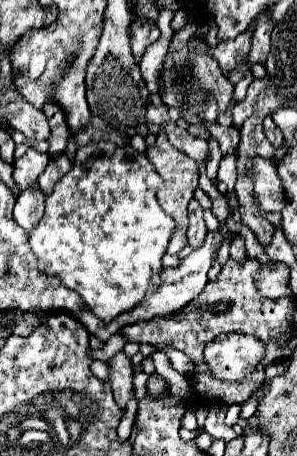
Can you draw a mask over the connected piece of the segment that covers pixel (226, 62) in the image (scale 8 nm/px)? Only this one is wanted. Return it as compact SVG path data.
M254 25L250 27L250 31L246 31L246 35L238 35L238 39L234 41L220 41L216 47L210 49L210 53L218 59L224 75L228 75L228 71L232 71L236 65L246 61L250 53L252 31L254 31Z

